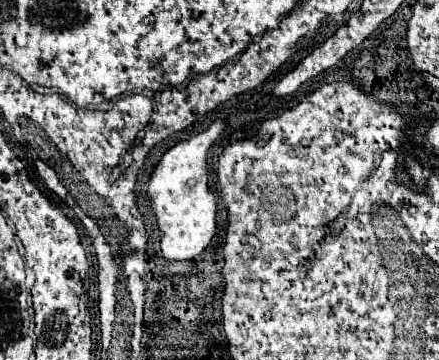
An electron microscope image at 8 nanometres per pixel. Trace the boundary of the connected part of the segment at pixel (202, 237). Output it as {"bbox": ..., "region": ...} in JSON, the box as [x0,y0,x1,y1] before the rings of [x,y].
{"bbox":[148,121,224,261],"region":[[[214,121],[210,129],[192,135],[170,147],[148,181],[148,203],[158,221],[162,257],[168,261],[198,257],[216,233],[216,199],[208,187],[206,153],[224,129],[224,121]]]}

